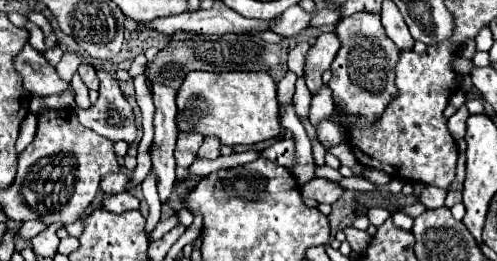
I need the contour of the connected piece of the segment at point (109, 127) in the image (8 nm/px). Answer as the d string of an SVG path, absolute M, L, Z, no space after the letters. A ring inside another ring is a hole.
M97 71L97 77L101 81L99 85L99 99L89 109L77 109L79 121L93 129L95 133L111 139L111 141L127 141L131 143L131 127L135 127L133 109L123 97L117 79L107 71Z

